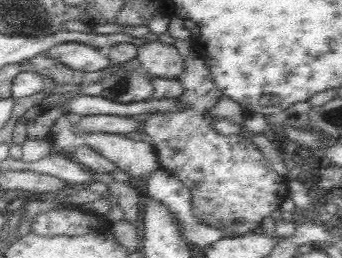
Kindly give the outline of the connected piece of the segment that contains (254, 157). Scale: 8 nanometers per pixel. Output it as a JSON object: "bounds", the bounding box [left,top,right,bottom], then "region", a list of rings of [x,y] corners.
{"bounds":[143,40,289,237],"region":[[[175,40],[174,46],[179,50],[183,58],[183,71],[175,80],[183,87],[183,93],[177,100],[177,107],[173,111],[155,111],[143,116],[143,132],[151,137],[151,144],[156,149],[158,161],[162,170],[171,173],[185,187],[189,188],[191,194],[191,212],[195,219],[207,224],[209,227],[223,230],[225,237],[248,234],[259,228],[265,217],[273,214],[273,211],[280,212],[281,206],[285,204],[285,197],[289,193],[287,177],[277,174],[271,168],[271,164],[263,158],[261,152],[251,143],[242,143],[231,136],[223,135],[215,124],[222,118],[213,116],[211,109],[215,107],[223,95],[215,88],[208,64],[201,58],[195,57],[192,51],[192,44],[182,40]]]}

